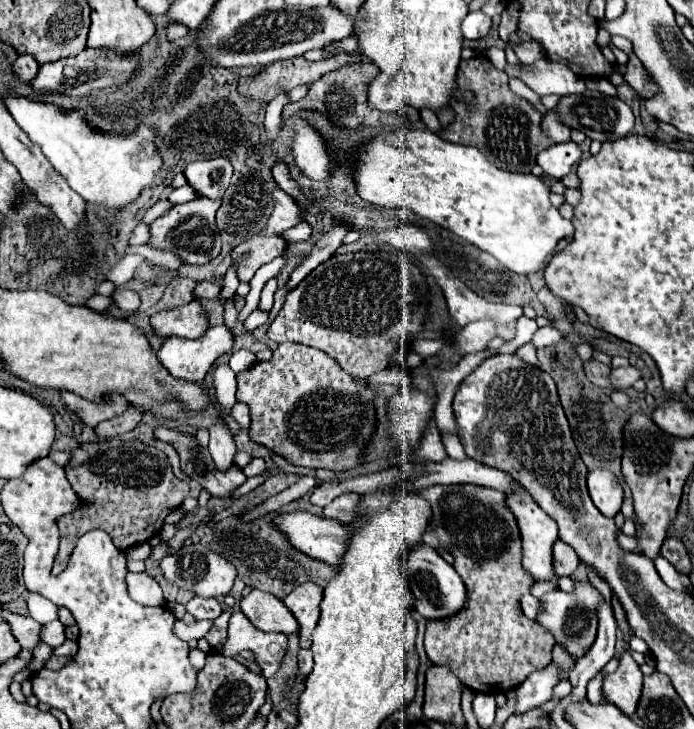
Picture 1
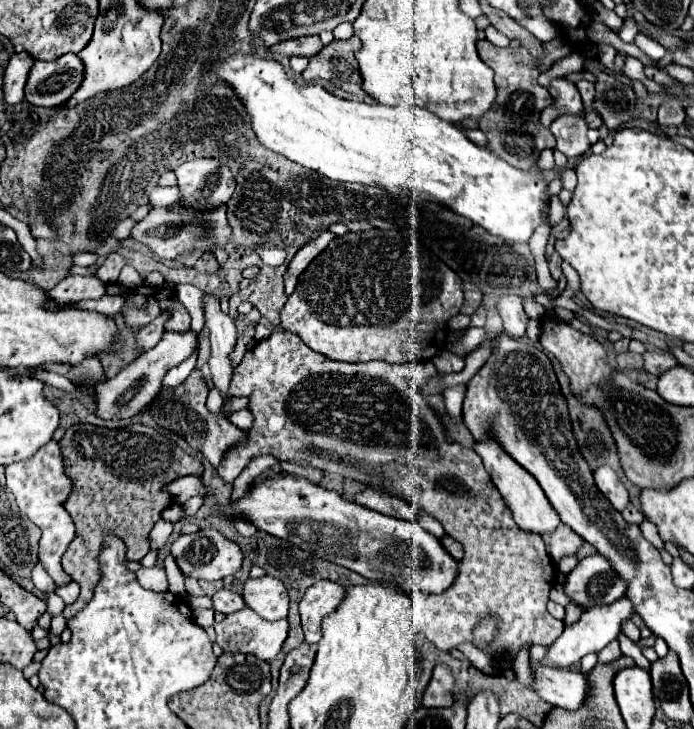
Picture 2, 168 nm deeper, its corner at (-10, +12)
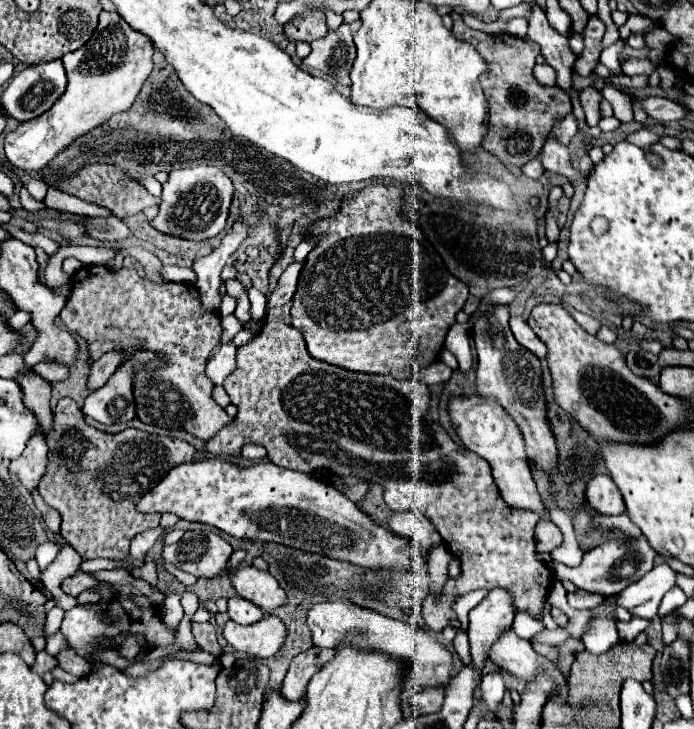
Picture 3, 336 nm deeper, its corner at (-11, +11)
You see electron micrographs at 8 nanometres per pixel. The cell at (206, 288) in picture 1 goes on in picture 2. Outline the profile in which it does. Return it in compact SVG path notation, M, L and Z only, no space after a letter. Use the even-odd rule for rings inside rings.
M173 204L169 208L153 208L141 222L131 230L131 238L147 244L161 260L175 260L181 252L187 250L203 250L211 252L213 244L225 246L231 238L231 228L225 218L225 208L217 208L211 212L193 212L185 210L181 204Z

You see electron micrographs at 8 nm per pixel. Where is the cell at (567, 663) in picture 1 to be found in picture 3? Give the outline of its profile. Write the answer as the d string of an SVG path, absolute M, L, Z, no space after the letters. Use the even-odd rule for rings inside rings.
M578 589L576 593L568 595L568 603L574 609L592 609L592 607L596 607L600 603L600 597L592 595L592 593L584 593L584 591Z

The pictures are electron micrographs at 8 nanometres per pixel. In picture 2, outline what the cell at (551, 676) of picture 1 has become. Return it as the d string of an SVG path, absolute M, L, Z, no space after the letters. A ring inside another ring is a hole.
M627 596L615 600L615 604L609 606L599 606L599 608L587 608L583 610L581 618L577 620L577 624L565 626L563 634L549 646L549 652L545 656L545 664L553 666L553 668L573 668L585 654L589 652L599 652L603 650L611 640L615 640L621 632L621 624L623 620L629 620L635 614L635 608L631 604L631 600L627 600Z

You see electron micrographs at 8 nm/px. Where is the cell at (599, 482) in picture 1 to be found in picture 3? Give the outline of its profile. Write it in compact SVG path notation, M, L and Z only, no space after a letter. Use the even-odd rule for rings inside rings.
M594 475L588 481L586 501L602 515L620 515L626 511L620 489L608 475Z

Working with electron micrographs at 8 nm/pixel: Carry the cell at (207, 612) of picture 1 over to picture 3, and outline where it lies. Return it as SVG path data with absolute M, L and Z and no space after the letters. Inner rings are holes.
M230 597L228 599L228 615L232 621L236 623L242 623L242 625L250 625L250 623L256 623L258 619L264 617L264 613L250 601L242 599L242 597Z

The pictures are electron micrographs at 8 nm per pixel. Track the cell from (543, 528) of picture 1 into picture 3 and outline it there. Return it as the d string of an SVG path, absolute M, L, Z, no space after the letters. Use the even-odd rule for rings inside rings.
M472 393L470 397L452 397L448 409L464 447L490 463L494 483L498 485L498 491L506 505L512 509L528 509L544 517L544 503L536 489L536 481L528 469L528 461L524 461L524 439L520 437L514 421L504 413L504 409L500 409L498 401Z

